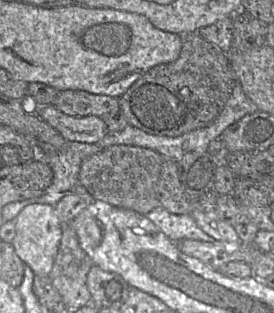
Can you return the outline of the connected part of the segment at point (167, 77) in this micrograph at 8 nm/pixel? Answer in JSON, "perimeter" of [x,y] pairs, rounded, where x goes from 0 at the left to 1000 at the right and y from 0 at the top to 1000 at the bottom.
{"perimeter":[[[726,102],[657,105],[657,112],[664,112],[664,157],[650,188],[551,217],[431,313],[438,348],[467,396],[547,428],[639,438],[766,403],[799,374],[850,281],[872,265],[828,169],[745,125]]]}

